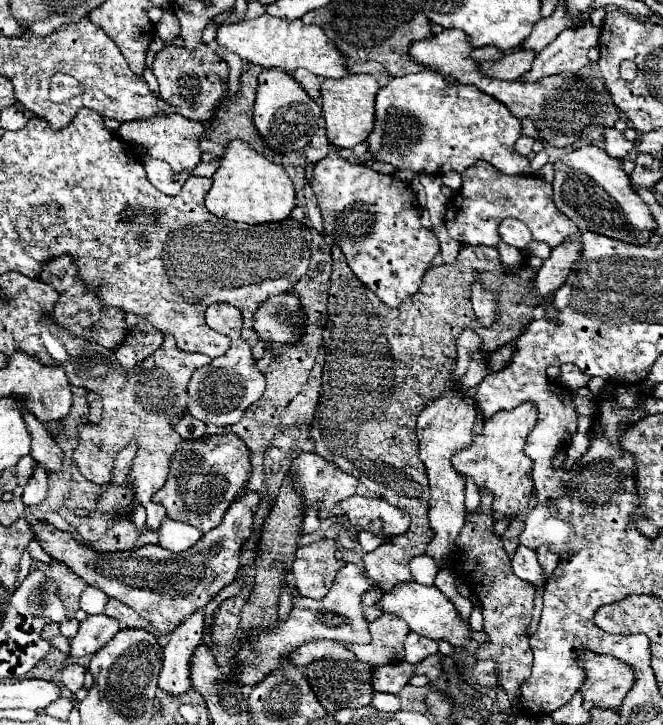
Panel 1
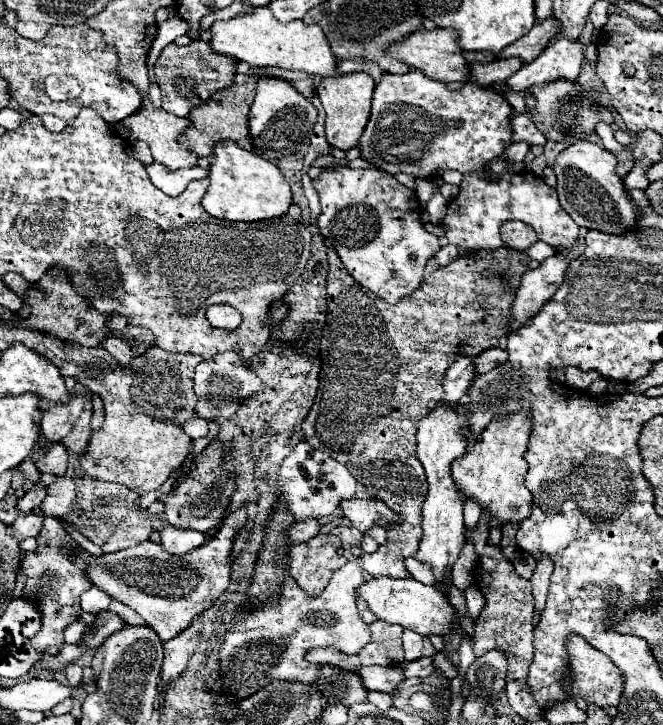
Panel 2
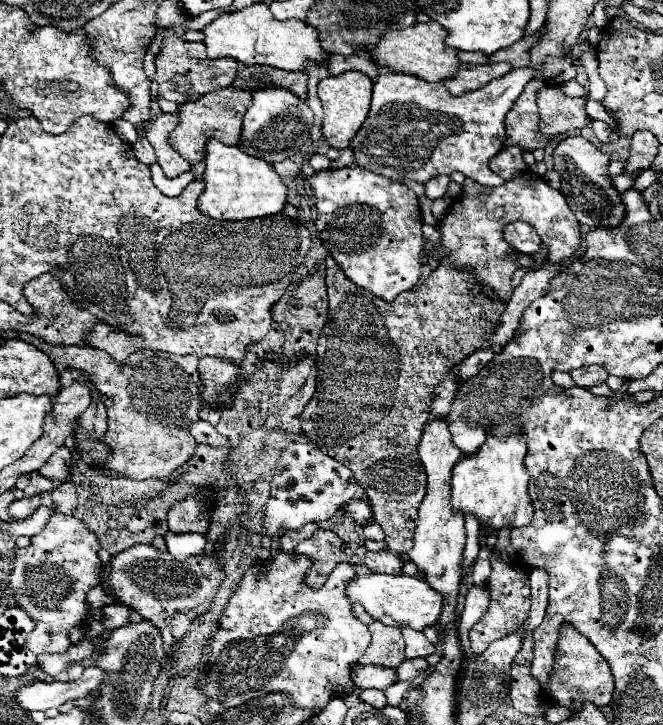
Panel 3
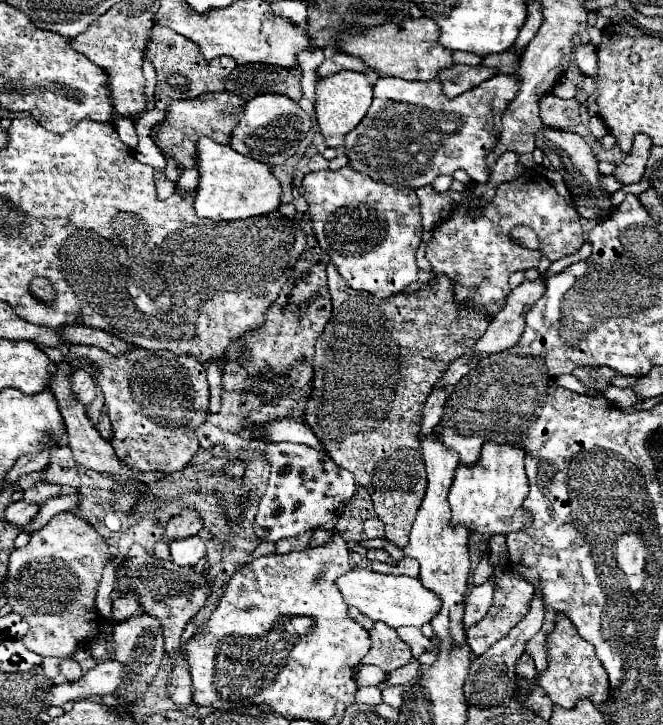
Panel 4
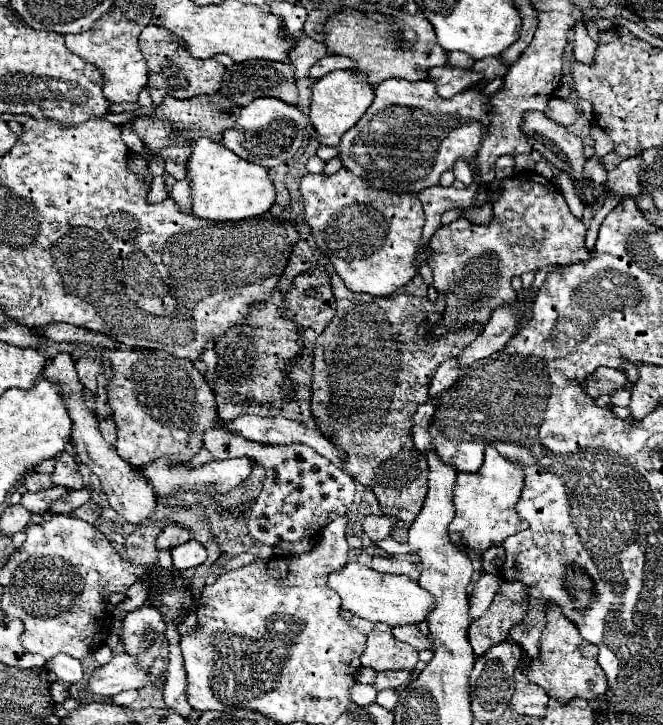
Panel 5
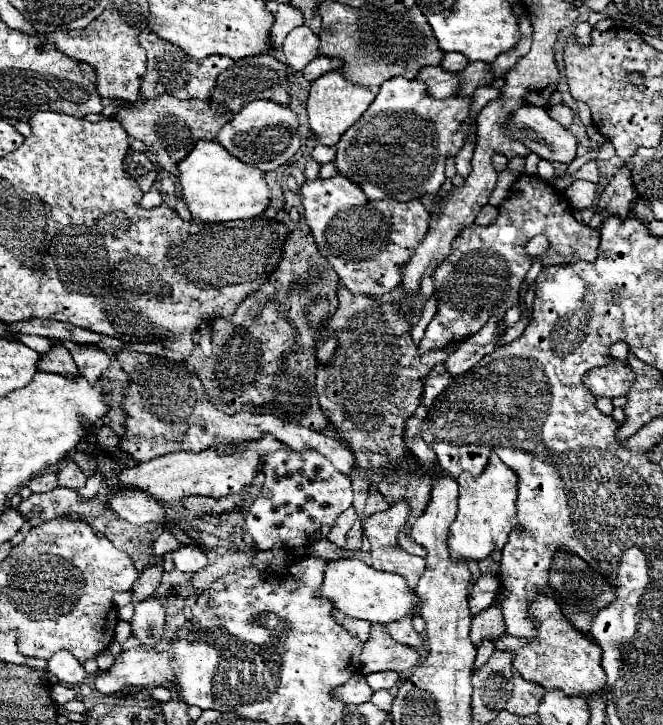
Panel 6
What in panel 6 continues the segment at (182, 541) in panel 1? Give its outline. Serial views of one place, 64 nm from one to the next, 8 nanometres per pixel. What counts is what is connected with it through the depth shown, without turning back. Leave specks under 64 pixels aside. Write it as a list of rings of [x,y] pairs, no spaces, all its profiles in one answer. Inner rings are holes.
[[[196,544],[190,546],[180,546],[178,550],[172,552],[174,566],[182,572],[198,572],[208,564],[206,552],[202,548],[196,548]]]

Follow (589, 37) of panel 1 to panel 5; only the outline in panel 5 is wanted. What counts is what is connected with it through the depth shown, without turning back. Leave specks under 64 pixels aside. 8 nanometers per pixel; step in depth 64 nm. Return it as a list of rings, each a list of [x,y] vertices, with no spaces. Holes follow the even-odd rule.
[[[390,78],[384,80],[382,84],[376,86],[374,102],[368,108],[368,112],[358,120],[354,128],[350,128],[342,140],[340,140],[340,158],[344,162],[344,168],[348,168],[352,174],[366,178],[368,184],[380,190],[388,192],[412,192],[418,194],[420,190],[428,186],[436,186],[442,172],[452,170],[456,160],[466,160],[472,172],[478,172],[478,148],[482,142],[482,136],[488,128],[488,100],[504,86],[502,78],[494,78],[492,82],[478,86],[478,88],[468,88],[466,92],[456,94],[450,100],[444,100],[436,94],[436,86],[430,80],[422,82],[408,82],[400,78]]]

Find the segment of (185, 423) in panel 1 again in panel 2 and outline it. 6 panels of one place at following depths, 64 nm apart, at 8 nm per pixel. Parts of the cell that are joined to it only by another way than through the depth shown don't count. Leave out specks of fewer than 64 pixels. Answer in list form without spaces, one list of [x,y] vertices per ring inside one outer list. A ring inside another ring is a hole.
[[[192,418],[188,420],[186,424],[182,424],[182,430],[192,438],[192,440],[198,440],[198,438],[204,438],[208,434],[208,422],[206,420],[200,420],[200,418]]]

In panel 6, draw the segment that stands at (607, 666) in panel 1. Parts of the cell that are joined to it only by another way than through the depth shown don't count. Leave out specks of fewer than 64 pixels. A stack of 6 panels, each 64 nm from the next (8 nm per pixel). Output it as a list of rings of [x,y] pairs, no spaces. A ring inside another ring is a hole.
[[[538,596],[536,602],[532,602],[532,616],[536,616],[540,628],[538,628],[538,638],[536,640],[520,640],[514,636],[504,634],[494,646],[498,650],[508,650],[514,654],[514,668],[520,672],[520,676],[524,680],[530,680],[534,684],[540,684],[546,690],[562,690],[566,696],[590,696],[592,692],[600,692],[606,686],[606,676],[604,670],[600,666],[600,646],[594,644],[592,640],[588,640],[586,636],[582,636],[582,632],[578,632],[562,614],[560,606],[556,604],[556,600],[552,600],[550,596]]]

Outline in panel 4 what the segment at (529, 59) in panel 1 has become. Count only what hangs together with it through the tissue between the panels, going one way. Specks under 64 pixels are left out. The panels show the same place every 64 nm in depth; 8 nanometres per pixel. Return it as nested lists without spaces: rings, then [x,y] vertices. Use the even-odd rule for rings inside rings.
[[[454,64],[452,68],[444,70],[438,74],[438,82],[444,88],[444,94],[448,98],[460,96],[472,88],[476,88],[478,84],[482,84],[484,80],[496,76],[498,70],[496,68],[488,68],[488,66],[464,66],[464,64]]]

